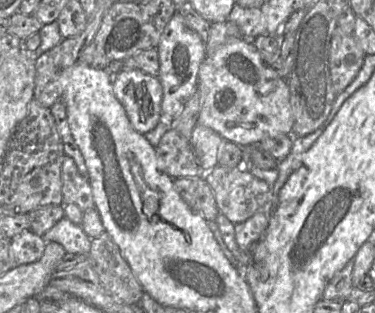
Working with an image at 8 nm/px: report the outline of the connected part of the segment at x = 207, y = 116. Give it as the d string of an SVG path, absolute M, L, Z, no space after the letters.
M239 39L206 56L200 65L198 89L202 109L198 124L216 131L241 147L259 145L268 137L292 135L293 113L287 80L279 77L261 58L250 39Z

